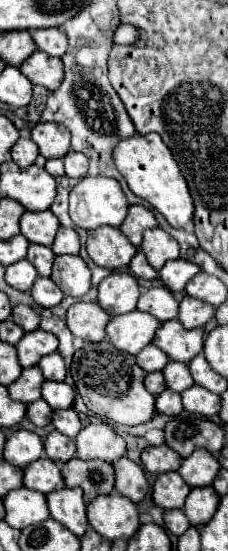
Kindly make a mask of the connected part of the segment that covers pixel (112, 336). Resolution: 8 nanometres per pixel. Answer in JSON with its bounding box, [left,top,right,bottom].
[106,310,160,356]

